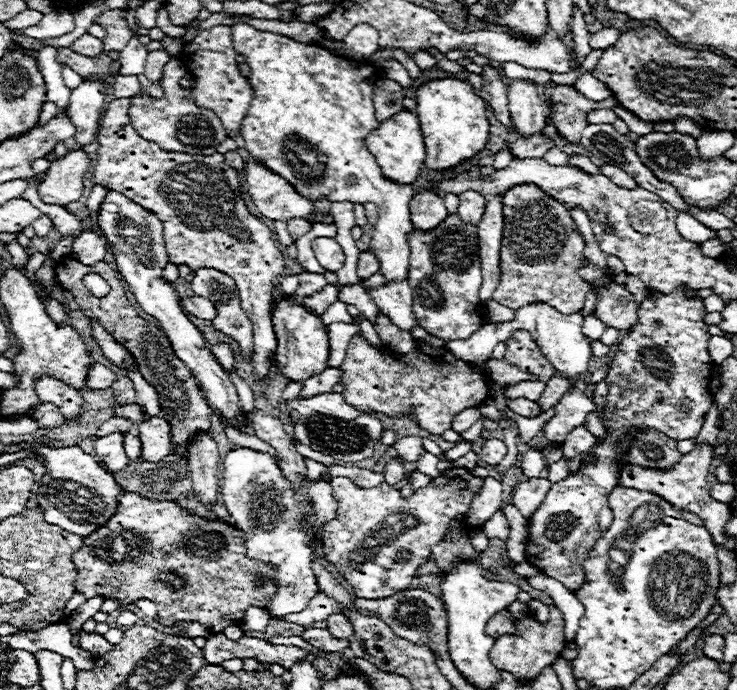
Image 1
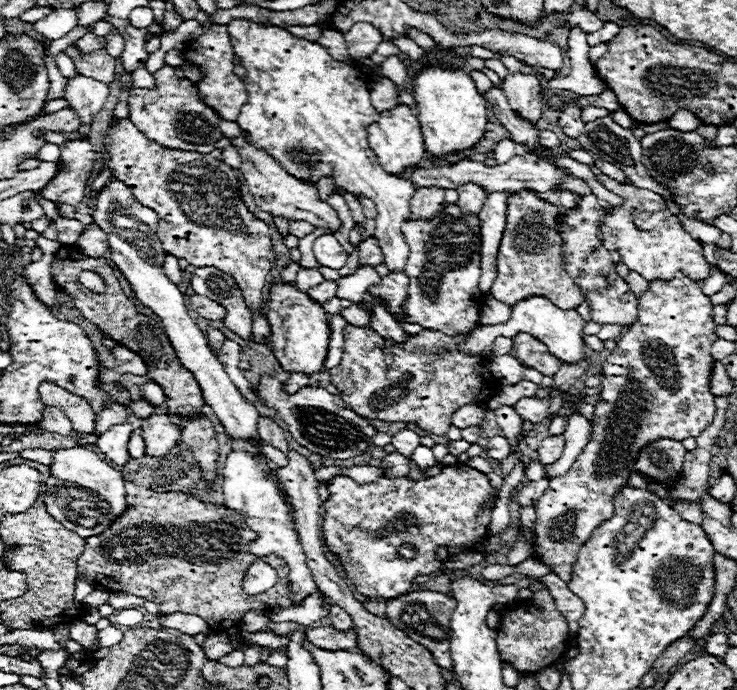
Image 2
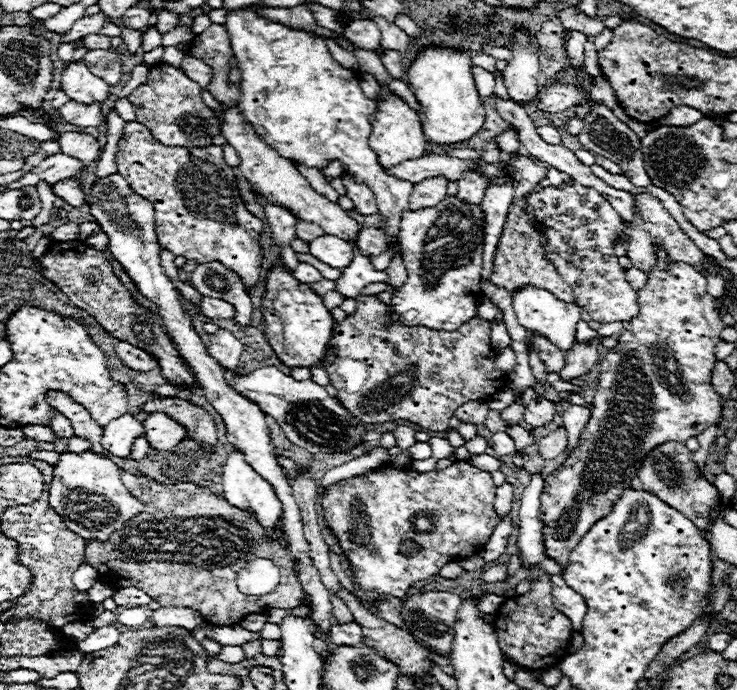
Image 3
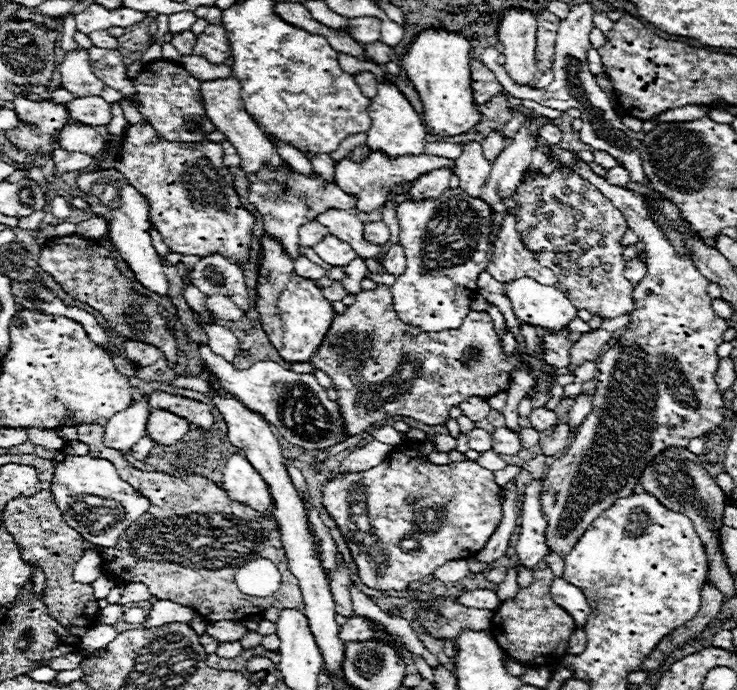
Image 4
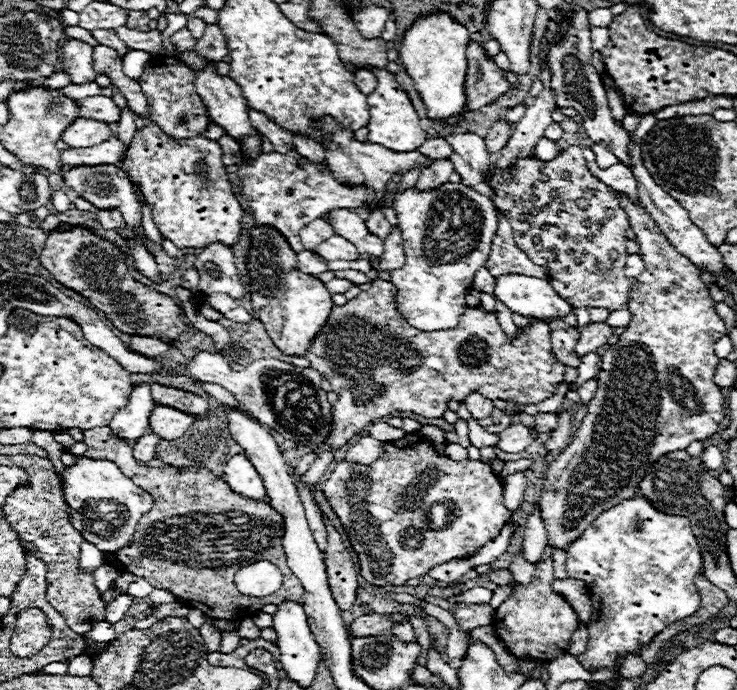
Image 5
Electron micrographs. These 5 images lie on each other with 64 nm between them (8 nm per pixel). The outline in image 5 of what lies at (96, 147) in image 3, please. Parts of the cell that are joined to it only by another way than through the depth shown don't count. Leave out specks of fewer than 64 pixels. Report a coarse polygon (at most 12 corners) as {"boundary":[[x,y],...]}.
{"boundary":[[78,118],[62,140],[72,148],[88,148],[112,136],[110,124]]}

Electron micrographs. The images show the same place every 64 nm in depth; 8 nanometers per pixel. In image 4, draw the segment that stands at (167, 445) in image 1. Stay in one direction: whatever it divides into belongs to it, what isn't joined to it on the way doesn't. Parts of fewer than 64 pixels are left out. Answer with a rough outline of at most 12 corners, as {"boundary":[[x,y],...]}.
{"boundary":[[152,408],[148,436],[174,444],[190,422],[174,412]]}

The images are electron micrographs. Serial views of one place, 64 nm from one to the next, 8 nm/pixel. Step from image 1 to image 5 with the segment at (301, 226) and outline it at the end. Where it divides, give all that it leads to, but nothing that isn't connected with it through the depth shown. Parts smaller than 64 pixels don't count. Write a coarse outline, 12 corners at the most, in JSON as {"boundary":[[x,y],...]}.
{"boundary":[[318,218],[304,226],[304,248],[314,250],[334,236],[330,220]]}

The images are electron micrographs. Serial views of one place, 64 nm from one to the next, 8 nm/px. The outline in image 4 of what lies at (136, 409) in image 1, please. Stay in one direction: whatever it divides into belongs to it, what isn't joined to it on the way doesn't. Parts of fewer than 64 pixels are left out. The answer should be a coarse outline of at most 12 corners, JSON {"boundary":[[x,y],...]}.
{"boundary":[[156,390],[152,408],[168,408],[210,430],[214,422],[210,404]]}

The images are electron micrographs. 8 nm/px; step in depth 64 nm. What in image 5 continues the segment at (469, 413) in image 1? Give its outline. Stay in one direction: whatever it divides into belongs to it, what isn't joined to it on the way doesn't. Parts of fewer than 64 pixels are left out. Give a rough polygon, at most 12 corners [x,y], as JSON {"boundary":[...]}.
{"boundary":[[478,392],[464,398],[474,418],[486,418],[494,410],[492,400]]}

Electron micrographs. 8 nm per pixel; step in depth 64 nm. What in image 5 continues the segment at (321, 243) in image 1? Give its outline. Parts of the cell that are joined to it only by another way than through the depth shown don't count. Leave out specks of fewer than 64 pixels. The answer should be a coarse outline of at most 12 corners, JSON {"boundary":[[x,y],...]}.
{"boundary":[[338,234],[314,252],[324,260],[358,260],[356,246]]}

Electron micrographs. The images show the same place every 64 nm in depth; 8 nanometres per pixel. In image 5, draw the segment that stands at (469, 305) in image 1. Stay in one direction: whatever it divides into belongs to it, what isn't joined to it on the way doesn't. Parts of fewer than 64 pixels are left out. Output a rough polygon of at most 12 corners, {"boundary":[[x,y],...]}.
{"boundary":[[462,182],[406,188],[400,314],[456,328],[498,212]]}

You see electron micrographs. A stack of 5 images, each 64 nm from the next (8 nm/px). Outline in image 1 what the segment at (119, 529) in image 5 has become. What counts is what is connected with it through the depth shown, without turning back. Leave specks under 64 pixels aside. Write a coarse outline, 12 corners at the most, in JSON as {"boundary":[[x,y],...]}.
{"boundary":[[80,446],[38,450],[38,504],[50,524],[90,536],[122,486]]}

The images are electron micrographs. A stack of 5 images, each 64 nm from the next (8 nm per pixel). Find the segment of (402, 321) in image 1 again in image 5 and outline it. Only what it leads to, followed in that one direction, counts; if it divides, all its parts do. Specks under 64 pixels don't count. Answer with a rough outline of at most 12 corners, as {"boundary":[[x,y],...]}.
{"boundary":[[400,228],[384,238],[380,270],[404,266]]}

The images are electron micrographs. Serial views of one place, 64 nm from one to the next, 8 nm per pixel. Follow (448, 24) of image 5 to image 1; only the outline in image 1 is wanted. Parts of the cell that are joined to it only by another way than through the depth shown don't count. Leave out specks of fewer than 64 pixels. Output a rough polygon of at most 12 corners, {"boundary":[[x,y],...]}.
{"boundary":[[468,80],[416,90],[426,166],[448,170],[488,142]]}

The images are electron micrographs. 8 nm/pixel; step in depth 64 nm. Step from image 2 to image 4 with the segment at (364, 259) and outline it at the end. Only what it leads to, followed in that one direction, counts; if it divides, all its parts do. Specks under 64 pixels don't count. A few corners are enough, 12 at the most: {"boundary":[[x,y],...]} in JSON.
{"boundary":[[382,220],[368,222],[364,238],[384,246],[390,230]]}

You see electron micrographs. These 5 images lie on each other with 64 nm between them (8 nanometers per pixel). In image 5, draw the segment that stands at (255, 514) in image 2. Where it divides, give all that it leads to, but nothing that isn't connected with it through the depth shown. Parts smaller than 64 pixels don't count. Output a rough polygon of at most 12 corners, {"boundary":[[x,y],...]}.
{"boundary":[[244,454],[226,462],[224,480],[248,498],[266,496],[260,474]]}

